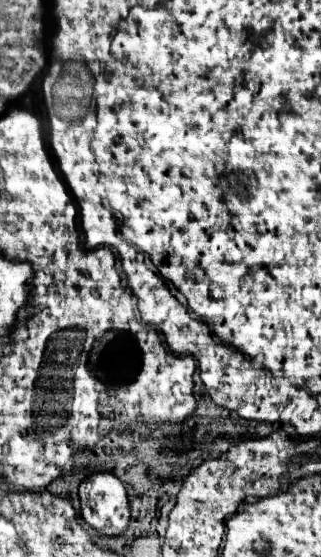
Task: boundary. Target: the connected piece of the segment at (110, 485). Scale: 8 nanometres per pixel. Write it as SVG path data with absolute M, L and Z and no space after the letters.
M100 471L92 473L80 483L80 507L82 507L82 519L98 531L98 535L122 535L128 527L130 509L128 509L128 495L122 485L122 481L112 471Z

